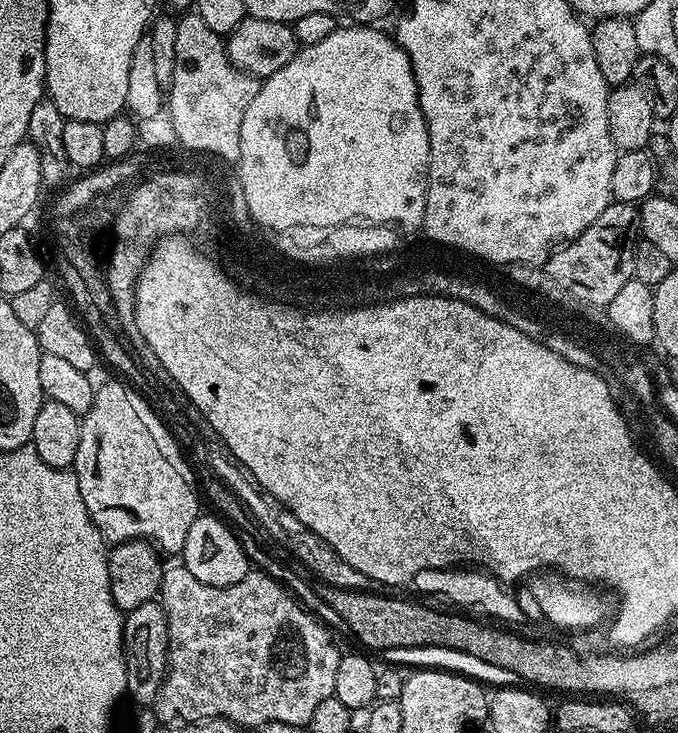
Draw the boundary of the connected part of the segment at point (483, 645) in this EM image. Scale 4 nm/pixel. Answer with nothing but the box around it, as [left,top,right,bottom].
[322,587,548,690]

